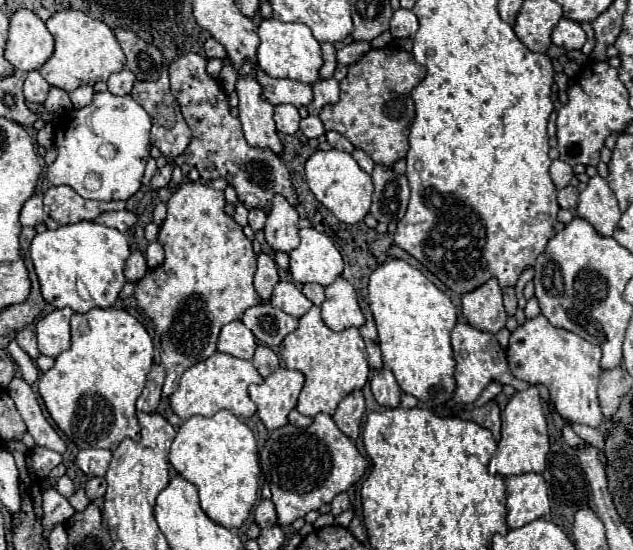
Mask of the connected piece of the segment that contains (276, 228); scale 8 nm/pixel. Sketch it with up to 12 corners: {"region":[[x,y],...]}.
{"region":[[273,198],[265,240],[275,252],[299,246],[297,210]]}

